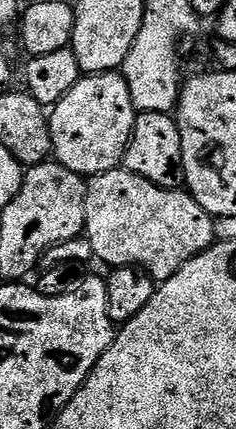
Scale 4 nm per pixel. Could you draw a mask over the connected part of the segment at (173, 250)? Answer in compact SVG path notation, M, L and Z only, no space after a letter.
M124 169L92 176L85 189L85 204L87 217L83 235L89 240L94 256L109 263L110 268L139 267L154 281L170 279L187 261L212 247L217 239L214 216L207 214L188 190L168 191Z

